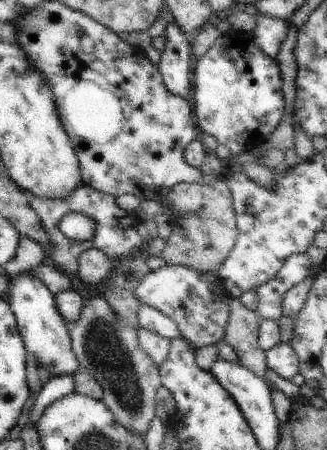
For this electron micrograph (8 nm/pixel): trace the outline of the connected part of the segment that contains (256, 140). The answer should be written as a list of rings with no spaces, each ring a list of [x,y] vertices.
[[[234,31],[221,34],[209,52],[203,55],[191,70],[193,88],[190,100],[198,129],[214,137],[219,145],[225,146],[231,152],[232,158],[263,144],[281,123],[285,113],[281,71],[276,59],[267,57],[259,49],[252,34]]]

